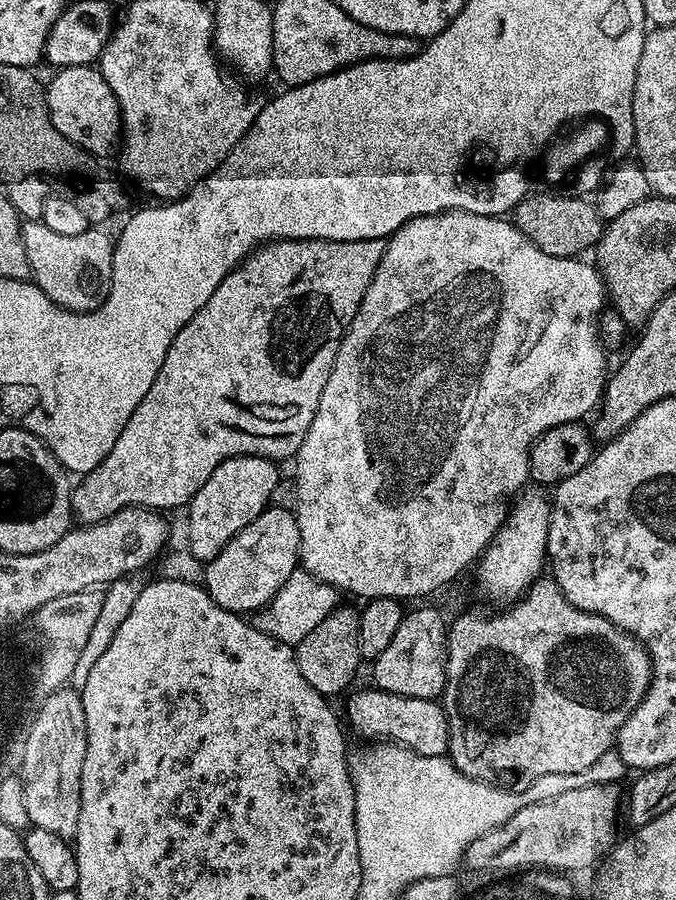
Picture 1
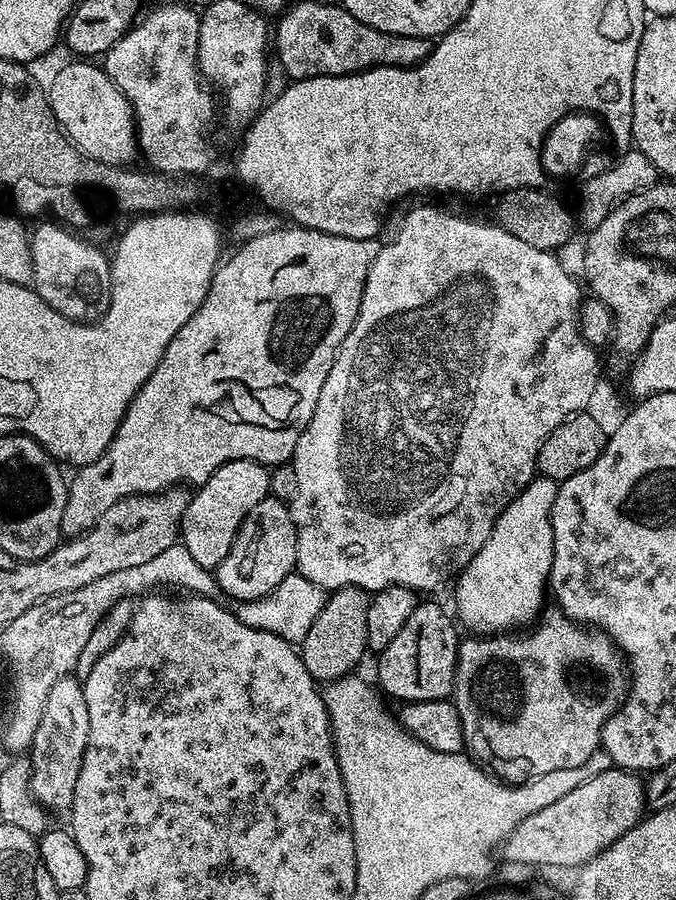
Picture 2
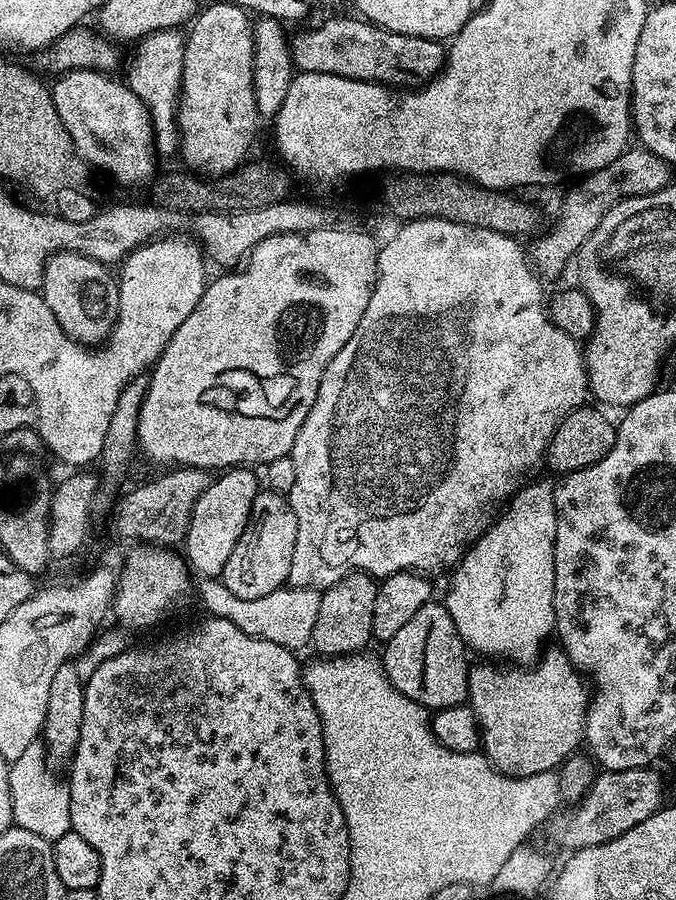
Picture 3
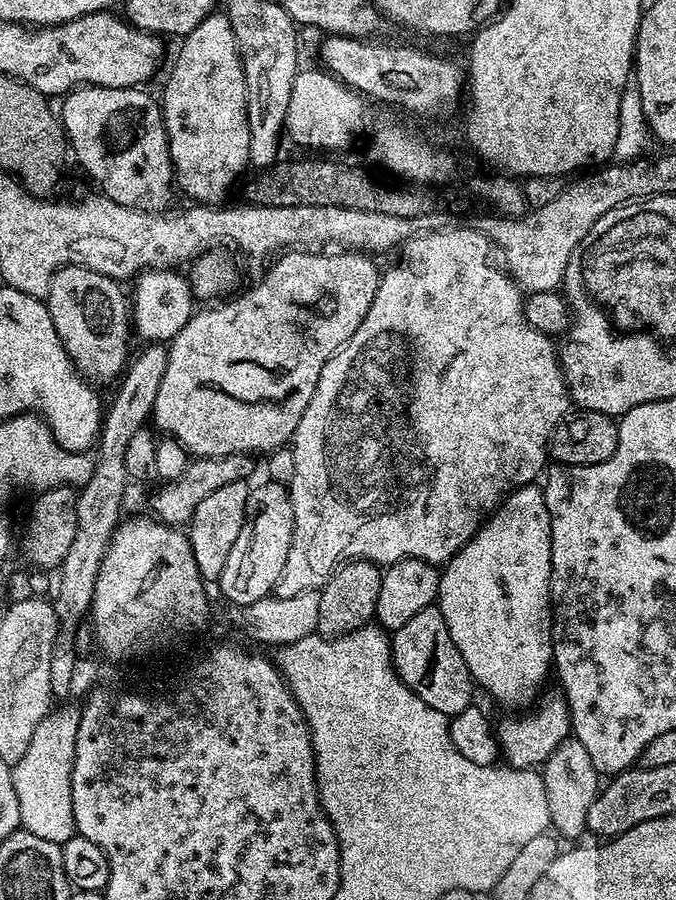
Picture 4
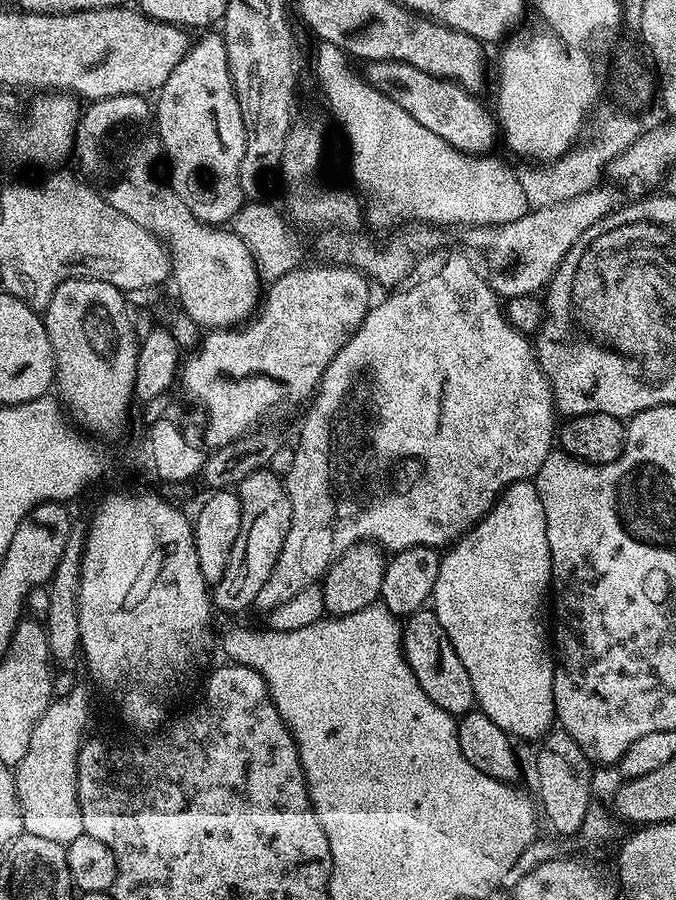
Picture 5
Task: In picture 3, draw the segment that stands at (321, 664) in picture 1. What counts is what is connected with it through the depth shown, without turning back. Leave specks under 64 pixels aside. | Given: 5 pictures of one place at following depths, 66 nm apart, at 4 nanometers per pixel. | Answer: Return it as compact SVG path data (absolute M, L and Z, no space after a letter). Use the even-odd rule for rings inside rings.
M347 572L334 586L320 592L320 605L318 606L318 619L314 622L311 647L317 648L321 657L350 656L366 648L366 644L373 639L372 623L374 622L374 598L378 584L367 572Z

